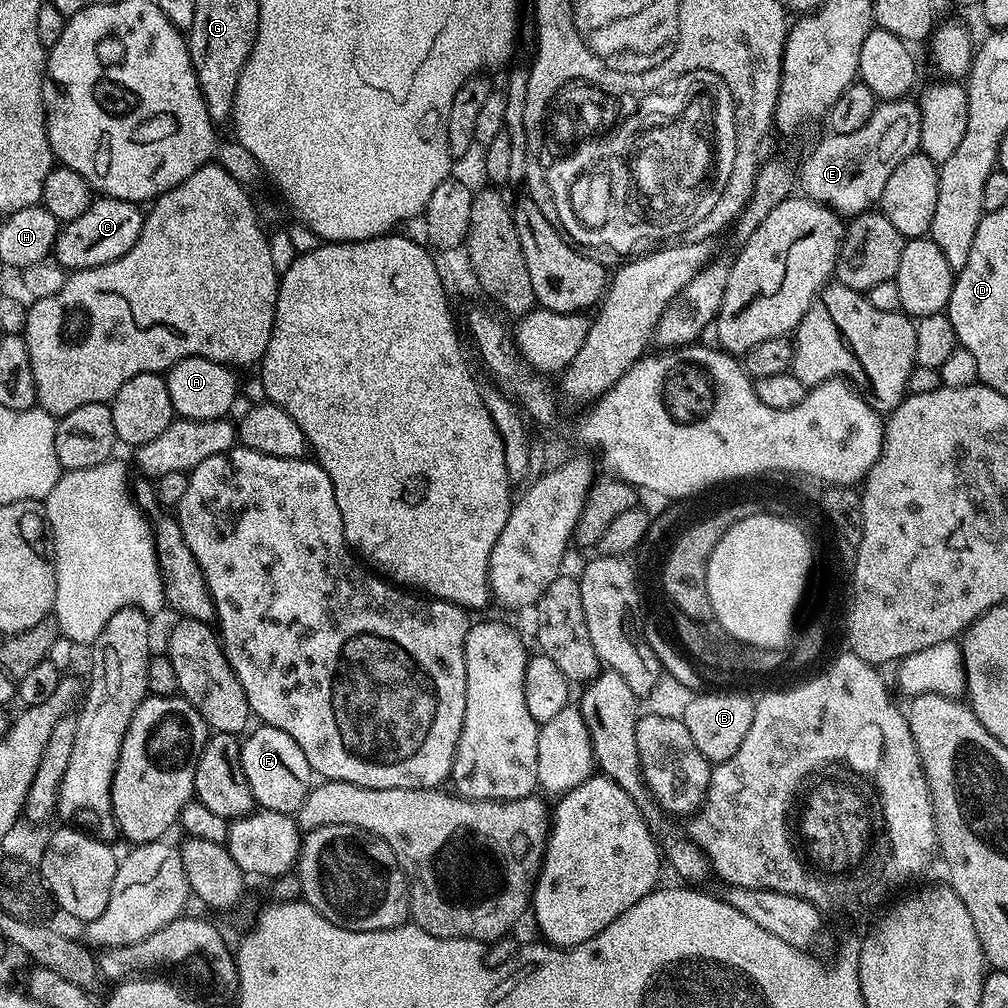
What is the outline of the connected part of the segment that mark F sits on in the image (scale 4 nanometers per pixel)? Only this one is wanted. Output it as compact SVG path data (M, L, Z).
M269 724L254 728L243 737L240 745L240 761L252 799L260 808L294 814L314 783L310 762L306 762L306 754L302 754L298 742L294 742L290 734Z

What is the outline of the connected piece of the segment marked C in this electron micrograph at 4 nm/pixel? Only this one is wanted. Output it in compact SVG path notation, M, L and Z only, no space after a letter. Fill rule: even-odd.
M113 196L93 199L82 218L67 221L57 231L55 263L65 270L79 270L102 266L106 262L114 262L114 258L122 258L122 254L126 254L126 250L138 242L138 234L144 225L145 213L136 208L139 207L133 201L119 200Z

